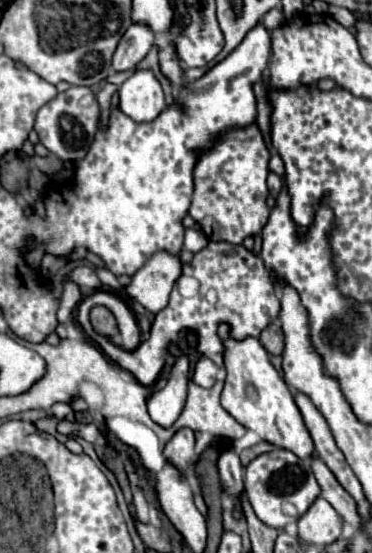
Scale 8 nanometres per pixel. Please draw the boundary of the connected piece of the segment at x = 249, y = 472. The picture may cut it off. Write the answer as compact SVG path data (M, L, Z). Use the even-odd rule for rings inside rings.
M275 448L271 452L265 452L249 462L245 468L245 492L247 498L257 514L257 518L271 526L271 528L283 528L285 524L297 520L307 512L307 508L313 504L313 500L321 494L321 488L311 472L309 460L297 458L291 450ZM283 504L293 504L295 516L291 516L287 510L283 510Z

